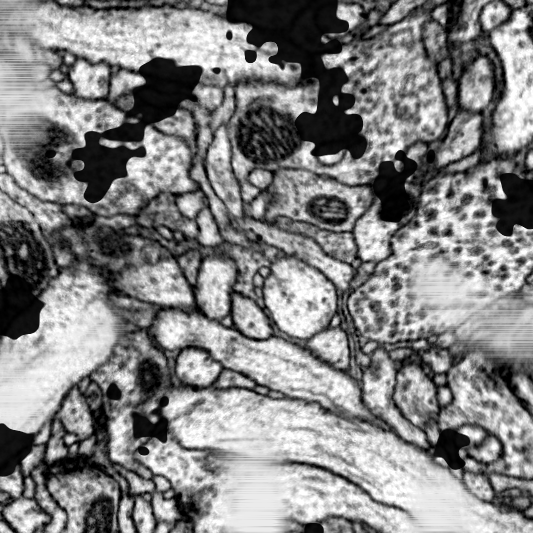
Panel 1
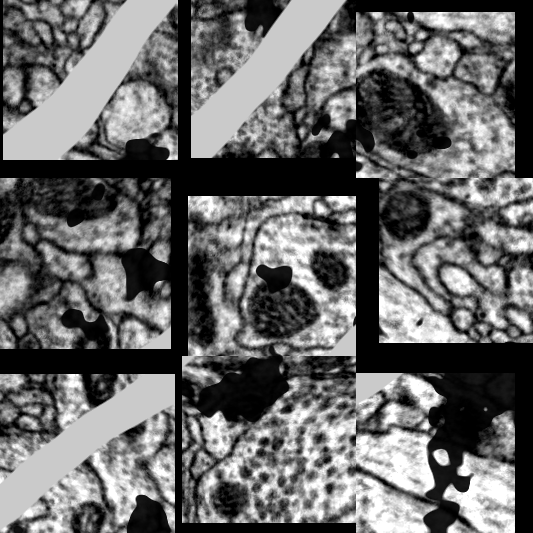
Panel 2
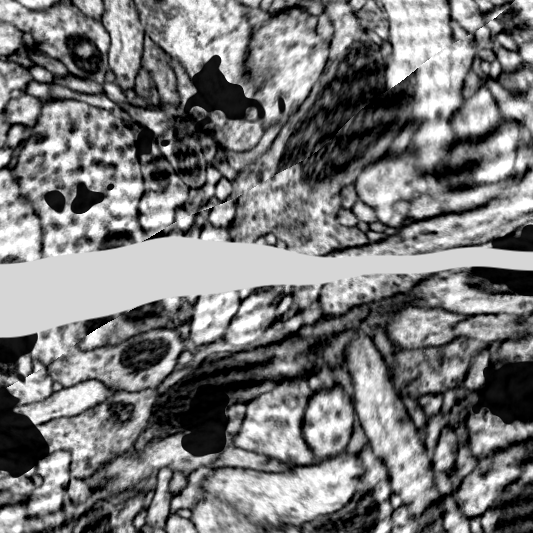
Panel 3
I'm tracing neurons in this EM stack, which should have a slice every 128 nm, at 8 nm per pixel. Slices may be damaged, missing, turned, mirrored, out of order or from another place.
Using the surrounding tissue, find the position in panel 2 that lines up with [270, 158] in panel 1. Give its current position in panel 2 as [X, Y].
[283, 331]

